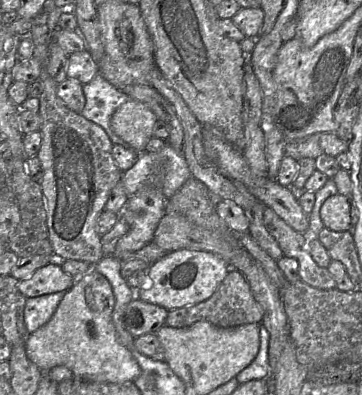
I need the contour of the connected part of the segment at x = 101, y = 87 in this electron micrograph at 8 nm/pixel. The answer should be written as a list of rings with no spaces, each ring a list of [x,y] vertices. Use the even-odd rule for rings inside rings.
[[[99,74],[83,84],[83,93],[86,103],[80,115],[101,126],[114,145],[127,147],[125,141],[113,132],[111,118],[119,106],[131,99],[130,96]]]

